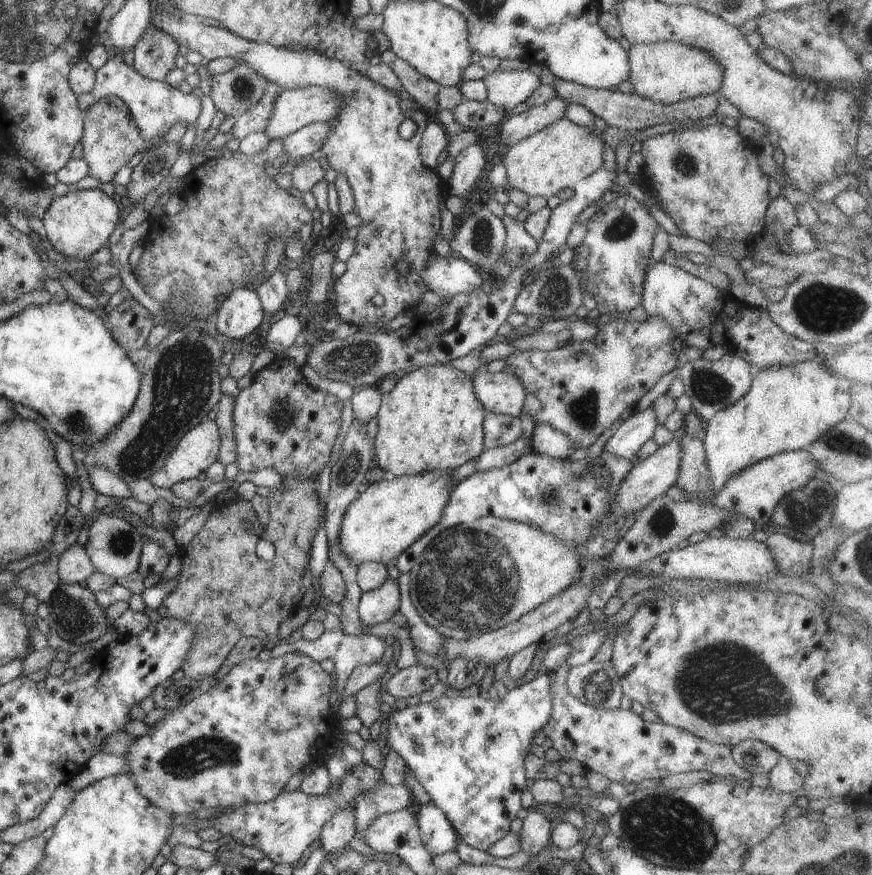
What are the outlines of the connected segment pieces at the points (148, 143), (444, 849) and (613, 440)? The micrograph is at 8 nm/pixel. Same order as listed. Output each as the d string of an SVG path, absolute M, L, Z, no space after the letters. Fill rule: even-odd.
M113 95L101 97L97 102L93 102L85 110L83 118L84 124L80 140L82 157L87 162L87 176L95 178L99 184L111 183L115 172L127 164L136 152L144 152L149 147L159 144L162 139L162 136L155 136L155 138L143 140L127 104Z
M433 803L411 806L417 822L418 835L422 847L433 857L447 854L457 848L456 833L445 814Z
M652 405L643 411L631 414L627 419L615 425L615 430L605 440L602 451L607 452L609 456L633 460L635 452L653 436L653 430L657 424Z

